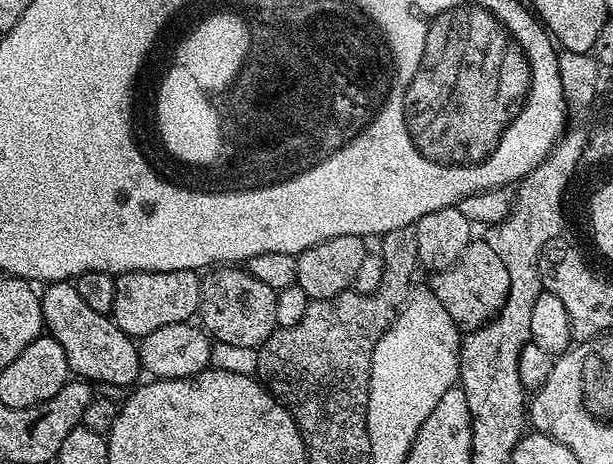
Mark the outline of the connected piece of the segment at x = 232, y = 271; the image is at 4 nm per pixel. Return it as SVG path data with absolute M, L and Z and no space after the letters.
M218 266L202 276L198 316L203 329L213 339L231 346L257 350L278 327L276 322L277 291L252 278L242 266Z

